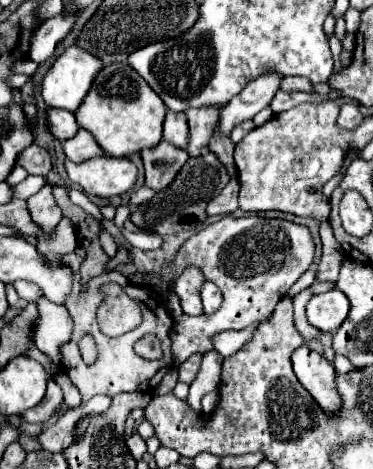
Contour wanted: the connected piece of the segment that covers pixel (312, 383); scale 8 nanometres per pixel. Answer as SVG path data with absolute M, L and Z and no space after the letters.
M304 345L292 353L292 367L298 381L326 413L336 413L340 409L340 395L334 383L336 371L332 363L328 363L318 351Z

